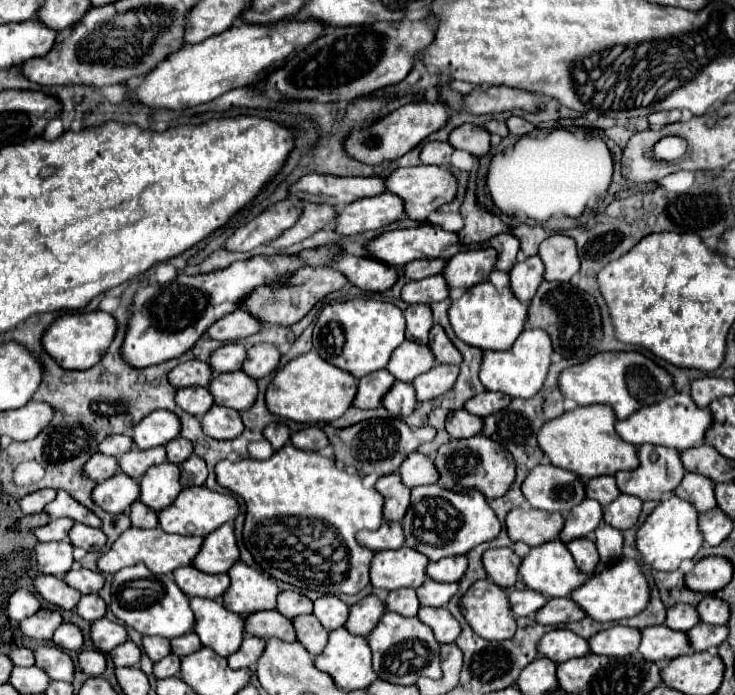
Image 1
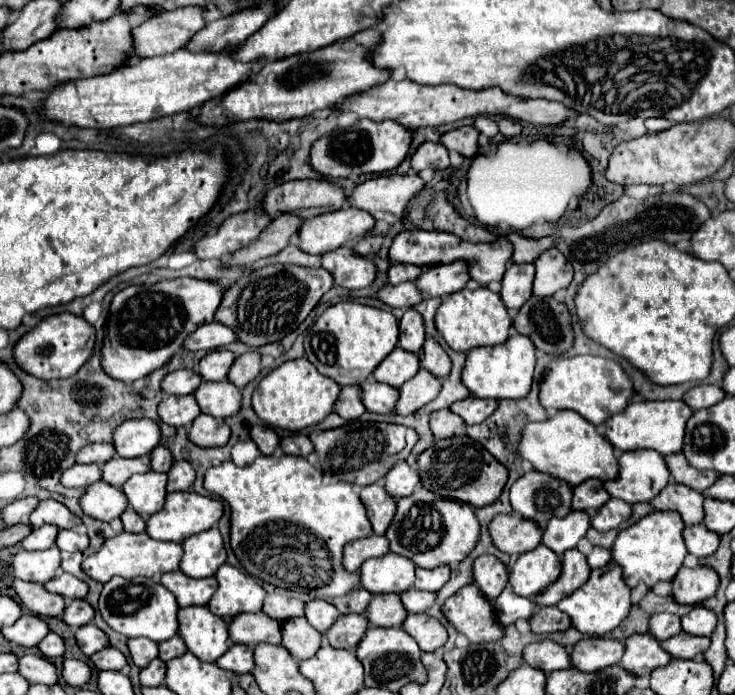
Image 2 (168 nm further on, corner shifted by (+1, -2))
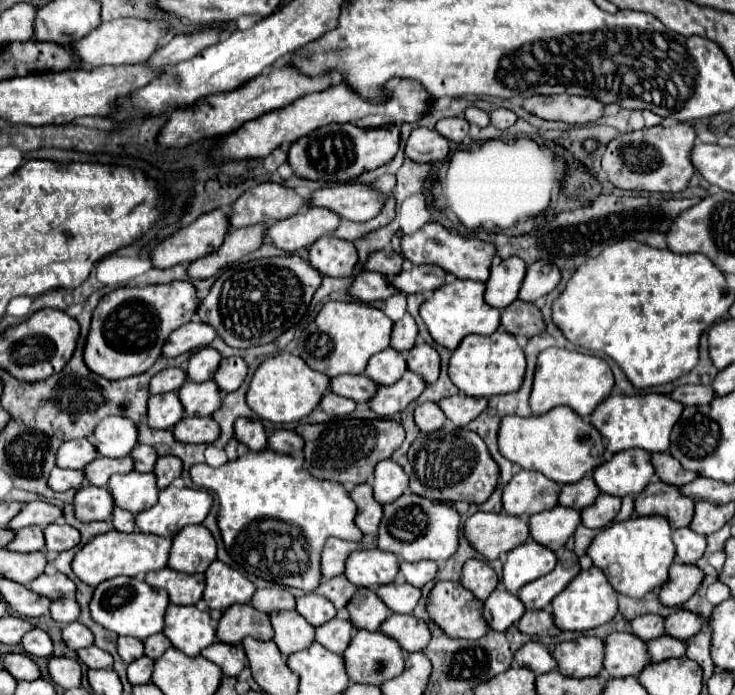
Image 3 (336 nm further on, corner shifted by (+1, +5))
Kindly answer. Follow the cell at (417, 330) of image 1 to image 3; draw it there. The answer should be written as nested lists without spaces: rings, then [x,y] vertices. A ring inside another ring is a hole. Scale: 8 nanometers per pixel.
[[[409,313],[397,323],[393,323],[393,333],[391,333],[391,347],[399,353],[407,353],[415,345],[417,337],[417,325]]]

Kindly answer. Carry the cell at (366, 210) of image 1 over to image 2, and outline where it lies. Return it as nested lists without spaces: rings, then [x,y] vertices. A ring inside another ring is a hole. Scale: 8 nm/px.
[[[351,206],[321,214],[303,222],[303,228],[299,230],[299,248],[309,254],[325,254],[345,246],[349,240],[363,238],[375,226],[375,222],[377,220],[369,216],[369,212]]]

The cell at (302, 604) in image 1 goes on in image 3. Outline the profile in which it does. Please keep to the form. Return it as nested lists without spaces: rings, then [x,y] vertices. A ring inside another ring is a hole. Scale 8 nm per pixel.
[[[279,587],[257,589],[255,595],[251,597],[251,605],[263,613],[271,613],[279,609],[295,609],[295,597],[287,589],[279,589]]]

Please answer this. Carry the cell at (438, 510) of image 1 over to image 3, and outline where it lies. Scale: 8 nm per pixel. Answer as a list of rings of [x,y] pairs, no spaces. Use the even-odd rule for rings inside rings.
[[[403,493],[397,501],[383,505],[377,533],[377,547],[403,561],[447,561],[459,547],[459,513],[453,503],[433,503],[413,493]]]

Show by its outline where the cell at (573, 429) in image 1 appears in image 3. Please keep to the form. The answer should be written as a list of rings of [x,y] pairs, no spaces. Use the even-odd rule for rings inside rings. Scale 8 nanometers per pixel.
[[[555,407],[539,417],[503,417],[497,433],[499,453],[511,463],[521,465],[523,469],[533,469],[553,479],[559,485],[575,483],[589,475],[597,465],[605,461],[603,437],[593,429],[587,419],[577,417],[569,407]]]

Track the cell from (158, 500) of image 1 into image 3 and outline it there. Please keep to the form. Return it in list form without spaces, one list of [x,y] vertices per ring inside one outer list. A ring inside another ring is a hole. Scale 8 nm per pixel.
[[[137,471],[125,475],[113,475],[107,483],[107,489],[115,505],[133,515],[153,507],[159,495],[153,473],[137,473]]]

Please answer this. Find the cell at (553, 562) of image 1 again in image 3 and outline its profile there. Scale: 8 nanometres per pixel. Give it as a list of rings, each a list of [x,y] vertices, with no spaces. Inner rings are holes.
[[[529,539],[507,553],[501,581],[509,593],[517,593],[525,583],[551,573],[555,569],[555,563],[557,557],[553,551]]]

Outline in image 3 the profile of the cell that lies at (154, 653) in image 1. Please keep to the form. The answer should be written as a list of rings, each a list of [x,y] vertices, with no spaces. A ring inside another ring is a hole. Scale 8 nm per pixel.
[[[119,637],[117,639],[117,653],[125,663],[135,661],[137,657],[143,657],[141,641],[137,641],[135,637]]]

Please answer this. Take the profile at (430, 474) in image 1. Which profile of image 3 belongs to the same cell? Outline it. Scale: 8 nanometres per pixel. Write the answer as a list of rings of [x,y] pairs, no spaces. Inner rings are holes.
[[[391,459],[381,461],[373,473],[373,497],[381,505],[395,501],[399,495],[407,491],[409,477],[405,471]]]

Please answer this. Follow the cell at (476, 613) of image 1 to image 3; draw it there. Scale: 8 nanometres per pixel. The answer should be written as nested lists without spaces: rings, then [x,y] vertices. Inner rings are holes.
[[[459,581],[437,583],[425,605],[429,619],[453,639],[479,639],[487,633],[481,625],[481,603]]]

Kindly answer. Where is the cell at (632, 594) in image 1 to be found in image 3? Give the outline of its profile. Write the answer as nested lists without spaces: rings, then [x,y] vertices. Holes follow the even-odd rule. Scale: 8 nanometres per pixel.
[[[591,567],[587,571],[581,571],[553,601],[551,601],[551,613],[553,623],[561,631],[587,631],[593,627],[599,627],[607,621],[611,621],[617,615],[617,597],[605,581],[605,575],[601,575],[601,569]]]

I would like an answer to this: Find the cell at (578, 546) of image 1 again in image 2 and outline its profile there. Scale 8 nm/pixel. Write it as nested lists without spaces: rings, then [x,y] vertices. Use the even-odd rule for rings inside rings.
[[[577,548],[565,552],[563,572],[561,572],[559,580],[553,582],[549,588],[545,588],[545,592],[539,594],[537,604],[539,606],[553,606],[553,604],[557,604],[561,598],[565,598],[573,590],[581,588],[589,580],[589,574],[591,574],[591,568],[587,564],[585,554],[581,554]]]

